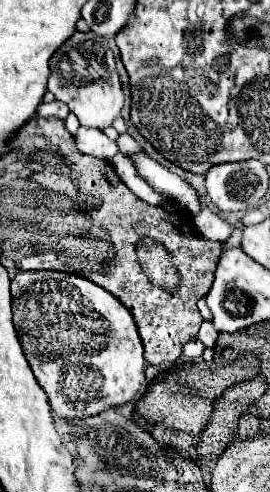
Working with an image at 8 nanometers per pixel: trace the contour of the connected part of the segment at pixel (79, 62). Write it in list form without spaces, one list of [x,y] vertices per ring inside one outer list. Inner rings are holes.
[[[76,31],[52,55],[50,71],[52,75],[48,79],[48,91],[52,91],[58,101],[66,103],[84,127],[106,129],[112,127],[116,117],[120,117],[126,97],[122,91],[120,75],[116,71],[112,49],[108,47],[106,39],[96,37],[96,33],[92,31]]]

